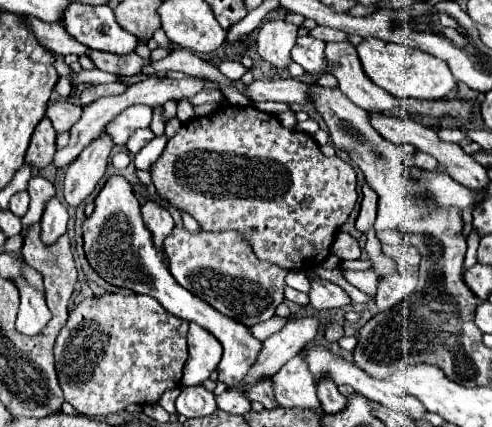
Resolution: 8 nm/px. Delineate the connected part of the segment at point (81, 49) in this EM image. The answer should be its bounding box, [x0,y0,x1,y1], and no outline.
[25,16,89,56]

